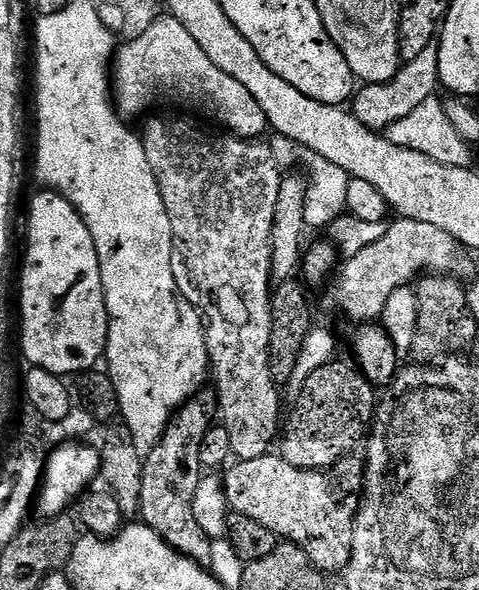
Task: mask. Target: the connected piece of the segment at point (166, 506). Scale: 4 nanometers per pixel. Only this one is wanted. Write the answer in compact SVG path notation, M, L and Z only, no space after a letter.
M201 391L191 400L187 400L179 412L172 415L158 446L154 446L154 450L144 460L142 474L139 519L149 524L155 532L159 532L171 548L176 548L182 555L197 562L211 561L213 541L195 520L194 506L202 492L199 451L207 432L214 425L217 412L216 397L211 391Z

